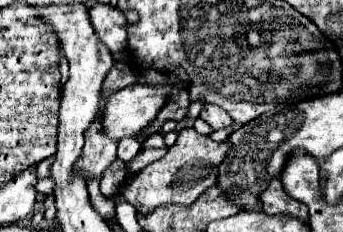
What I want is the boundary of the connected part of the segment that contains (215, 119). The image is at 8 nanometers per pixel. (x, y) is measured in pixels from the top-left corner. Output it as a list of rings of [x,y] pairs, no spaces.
[[[204,104],[204,106],[202,106],[200,118],[202,118],[206,124],[210,124],[212,130],[220,130],[220,128],[232,126],[232,118],[228,116],[228,112],[222,110],[222,108],[218,108],[218,106],[212,106],[212,104]]]

